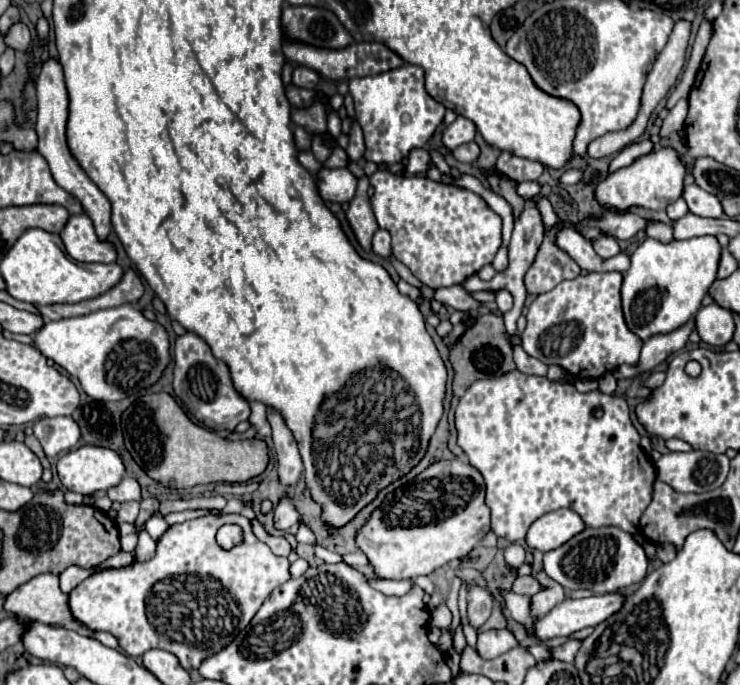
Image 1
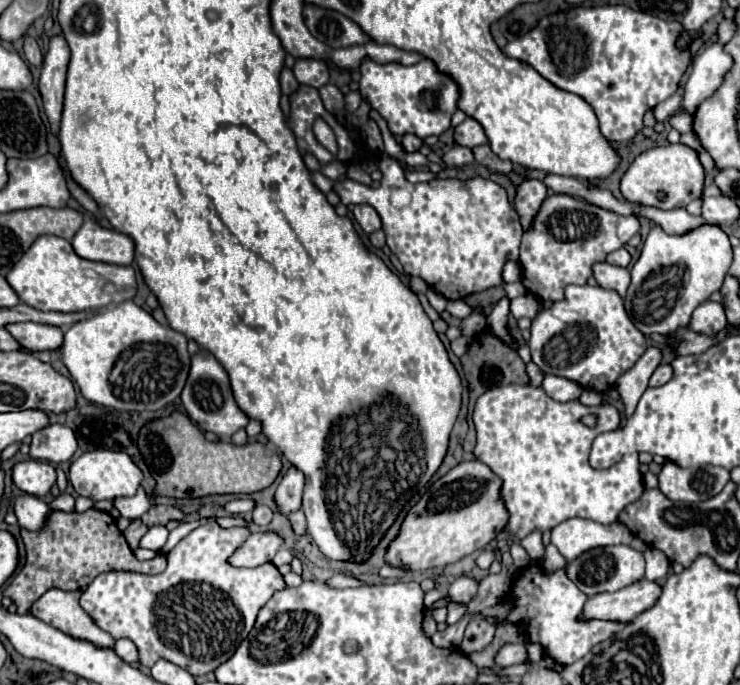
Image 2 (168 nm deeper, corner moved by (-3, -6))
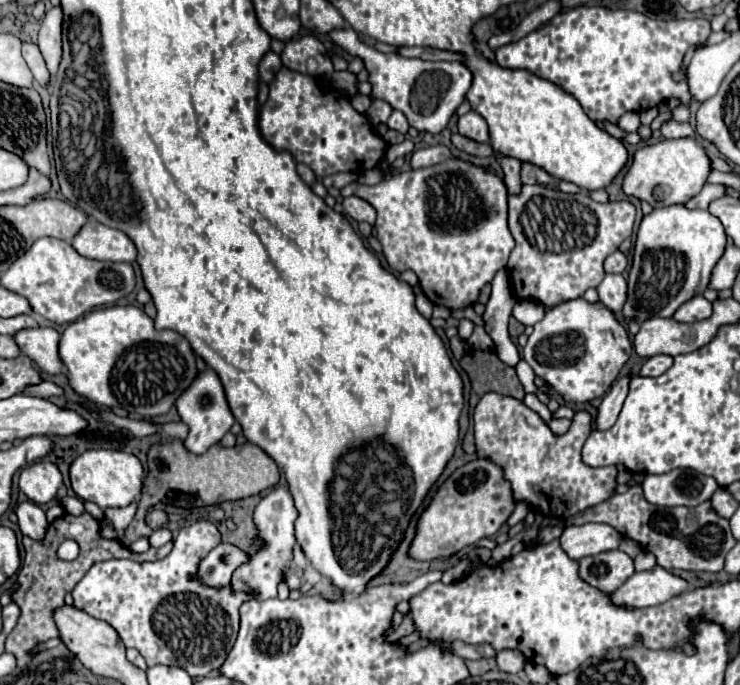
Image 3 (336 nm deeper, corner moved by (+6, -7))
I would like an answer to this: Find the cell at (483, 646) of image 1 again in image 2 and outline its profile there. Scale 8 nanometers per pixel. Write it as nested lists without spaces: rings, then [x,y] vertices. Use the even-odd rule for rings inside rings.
[[[505,644],[499,650],[495,662],[497,662],[497,666],[503,666],[503,668],[527,662],[527,648],[525,648],[525,644]]]

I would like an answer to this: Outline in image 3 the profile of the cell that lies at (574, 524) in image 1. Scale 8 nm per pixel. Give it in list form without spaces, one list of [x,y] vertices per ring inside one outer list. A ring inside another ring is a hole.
[[[584,523],[564,527],[560,535],[560,547],[570,559],[582,559],[588,555],[596,555],[600,551],[618,549],[622,535],[604,523]]]

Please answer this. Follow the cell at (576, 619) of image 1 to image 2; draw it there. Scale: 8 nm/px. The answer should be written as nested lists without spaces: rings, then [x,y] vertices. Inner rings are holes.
[[[643,578],[641,582],[633,582],[633,586],[625,586],[617,592],[591,596],[585,602],[583,618],[629,622],[637,614],[655,606],[659,596],[661,596],[661,586],[657,582]]]

